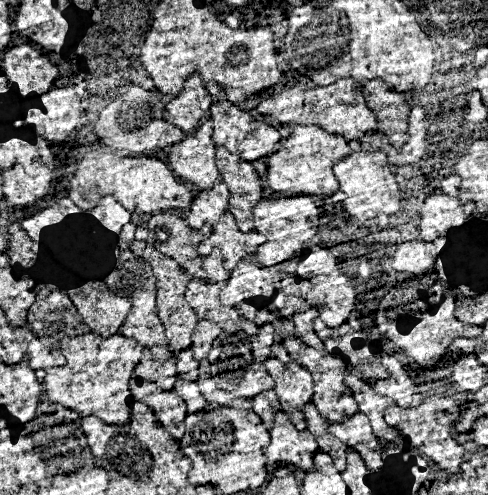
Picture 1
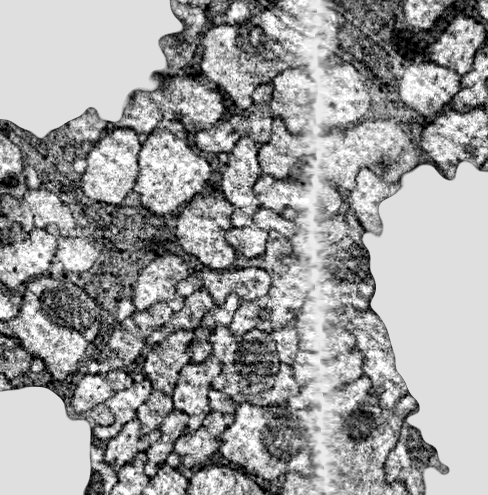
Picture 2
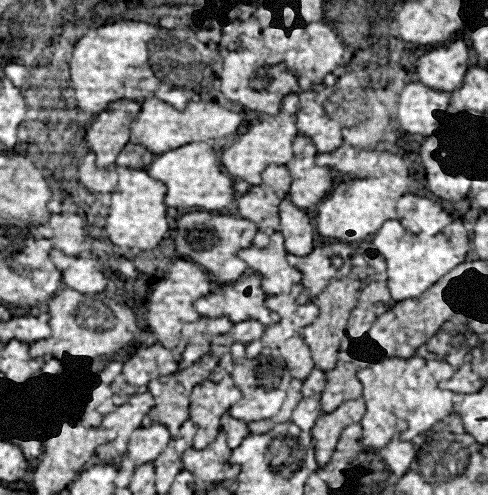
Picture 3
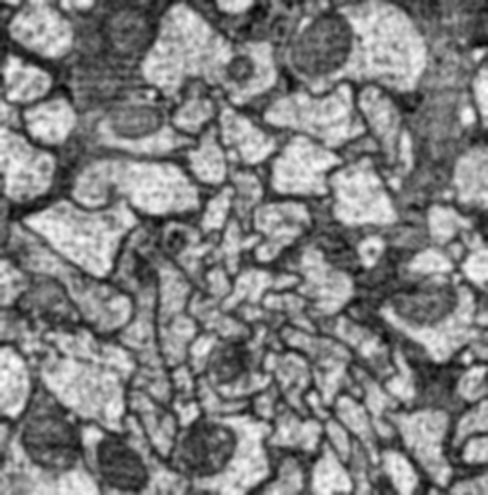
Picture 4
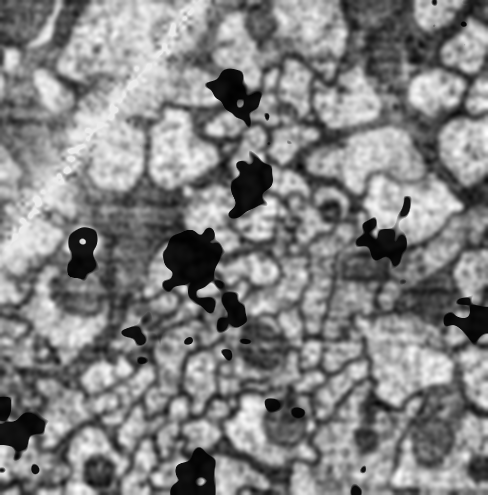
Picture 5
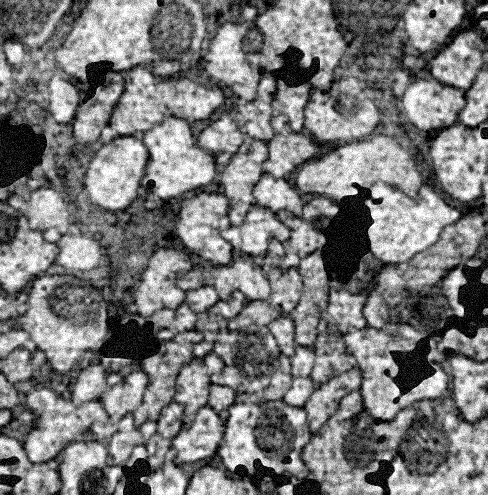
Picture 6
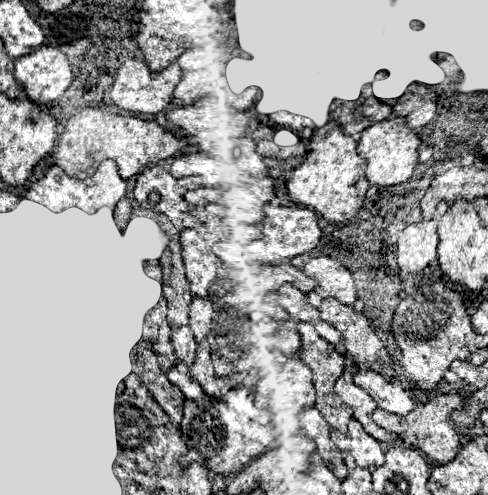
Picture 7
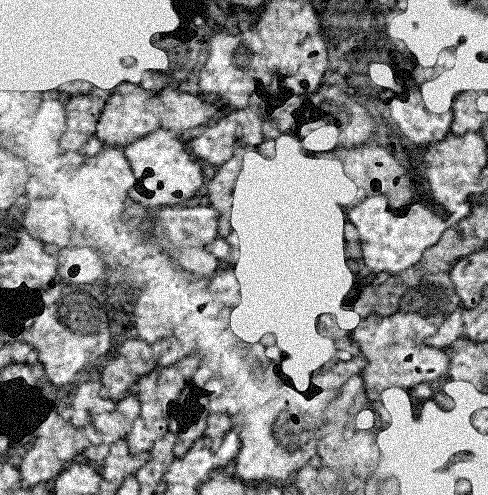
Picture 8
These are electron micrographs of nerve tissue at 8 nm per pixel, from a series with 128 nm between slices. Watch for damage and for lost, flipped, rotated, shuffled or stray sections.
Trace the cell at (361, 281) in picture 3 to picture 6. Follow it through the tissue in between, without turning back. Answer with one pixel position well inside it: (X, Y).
(315, 269)

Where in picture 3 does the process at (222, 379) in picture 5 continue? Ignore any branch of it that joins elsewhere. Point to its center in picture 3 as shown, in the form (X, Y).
(237, 431)

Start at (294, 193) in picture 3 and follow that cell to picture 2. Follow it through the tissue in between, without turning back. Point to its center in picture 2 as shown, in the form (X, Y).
(277, 158)

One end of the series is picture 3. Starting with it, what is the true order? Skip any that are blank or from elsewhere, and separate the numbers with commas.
3, 4, 1, 8, 6, 5, 2, 7

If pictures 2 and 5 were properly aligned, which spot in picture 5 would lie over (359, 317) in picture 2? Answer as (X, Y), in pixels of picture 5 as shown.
(367, 318)

